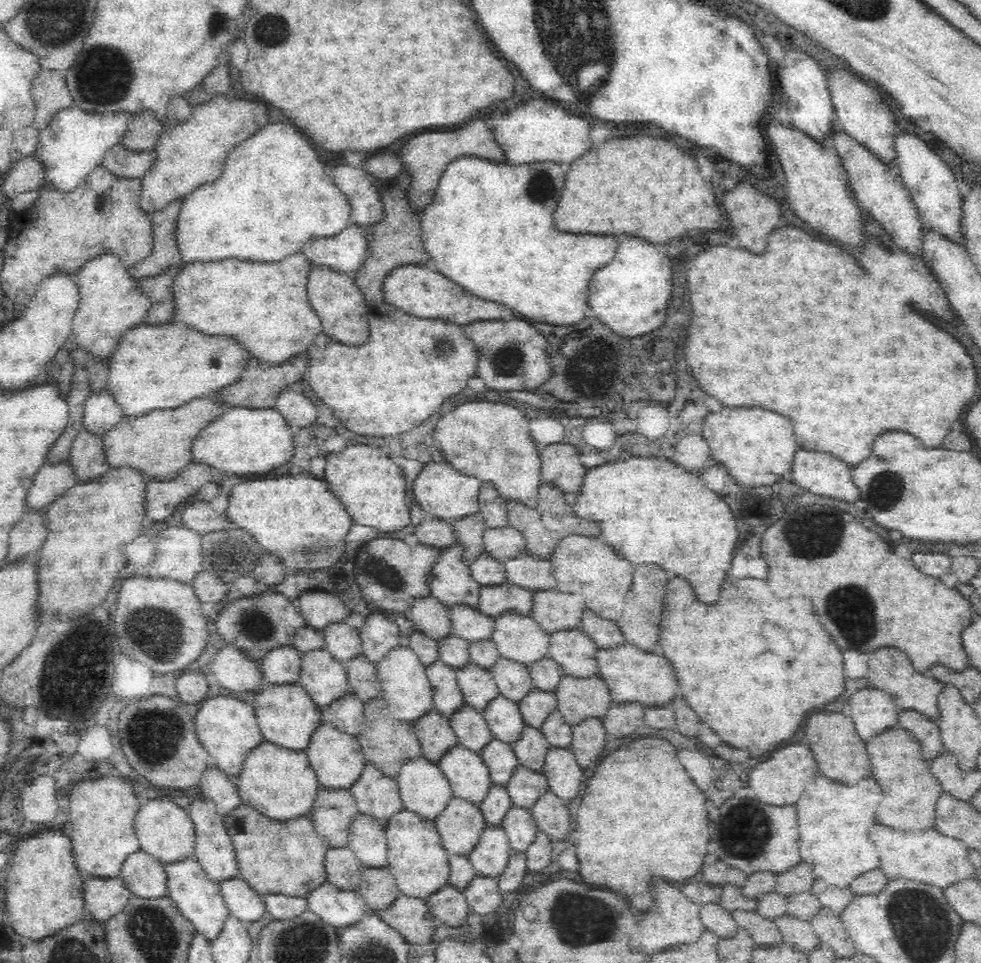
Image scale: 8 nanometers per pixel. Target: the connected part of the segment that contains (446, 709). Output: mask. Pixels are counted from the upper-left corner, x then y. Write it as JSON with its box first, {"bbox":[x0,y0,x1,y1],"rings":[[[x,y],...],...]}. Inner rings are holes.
{"bbox":[425,660,463,717],"rings":[[[440,660],[425,665],[426,678],[432,689],[430,708],[445,717],[450,716],[463,703],[455,671]]]}

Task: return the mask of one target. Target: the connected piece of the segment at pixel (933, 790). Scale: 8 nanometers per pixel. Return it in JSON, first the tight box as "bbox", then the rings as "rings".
{"bbox":[866,726,944,830],"rings":[[[898,726],[886,728],[866,739],[866,754],[870,762],[870,774],[884,790],[884,796],[878,802],[878,808],[874,812],[876,820],[880,824],[900,828],[900,830],[930,828],[934,818],[936,799],[944,790],[936,781],[936,777],[926,768],[927,761],[920,756],[916,737]]]}

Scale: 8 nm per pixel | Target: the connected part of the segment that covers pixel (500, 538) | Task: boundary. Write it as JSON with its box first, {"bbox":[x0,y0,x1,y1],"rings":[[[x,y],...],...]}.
{"bbox":[481,524,524,563],"rings":[[[508,524],[503,527],[486,528],[481,539],[483,550],[501,563],[516,557],[524,549],[522,533]]]}

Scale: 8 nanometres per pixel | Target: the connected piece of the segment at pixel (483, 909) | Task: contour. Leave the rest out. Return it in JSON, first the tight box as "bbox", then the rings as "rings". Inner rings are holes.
{"bbox":[461,874,501,915],"rings":[[[477,874],[461,891],[469,910],[479,915],[495,911],[501,903],[496,877]]]}

